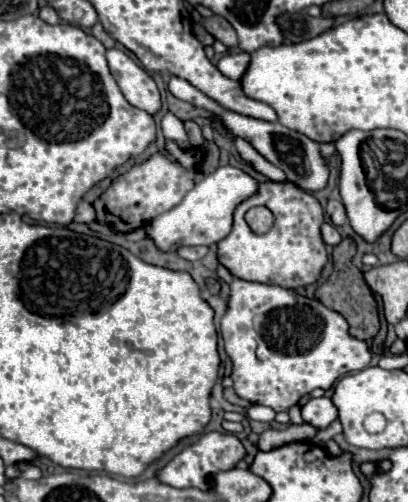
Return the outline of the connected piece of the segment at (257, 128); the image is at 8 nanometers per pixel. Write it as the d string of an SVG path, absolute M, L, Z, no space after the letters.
M172 76L170 82L168 82L168 90L184 100L184 102L192 102L204 110L210 110L214 112L216 116L220 116L224 120L224 124L228 126L228 130L234 134L234 136L240 136L244 140L248 140L268 162L272 162L274 166L278 166L288 182L296 184L298 188L304 188L306 192L316 192L316 190L324 190L326 184L328 184L328 176L330 176L330 166L326 164L322 152L320 152L320 142L314 142L310 140L308 136L296 132L296 130L290 130L286 126L282 126L280 122L264 122L264 120L256 120L256 118L248 118L248 116L240 116L236 112L228 112L226 108L222 108L220 104L216 104L214 100L210 100L206 94L202 94L198 88L194 88L188 80L184 78L178 78L178 76Z

